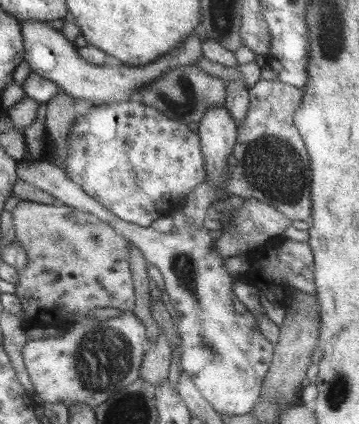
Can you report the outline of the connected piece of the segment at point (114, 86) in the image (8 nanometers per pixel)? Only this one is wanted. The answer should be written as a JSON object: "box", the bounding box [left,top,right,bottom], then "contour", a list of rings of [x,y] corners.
{"box":[20,20,203,107],"contour":[[[20,20],[24,38],[25,59],[31,69],[40,76],[55,82],[62,92],[74,99],[88,101],[94,107],[116,102],[132,100],[135,90],[154,82],[163,74],[178,66],[196,65],[203,57],[202,40],[194,31],[178,48],[146,66],[128,66],[107,61],[103,65],[90,64],[80,56],[73,40],[65,38],[60,30],[54,30],[47,22],[38,20]]]}

